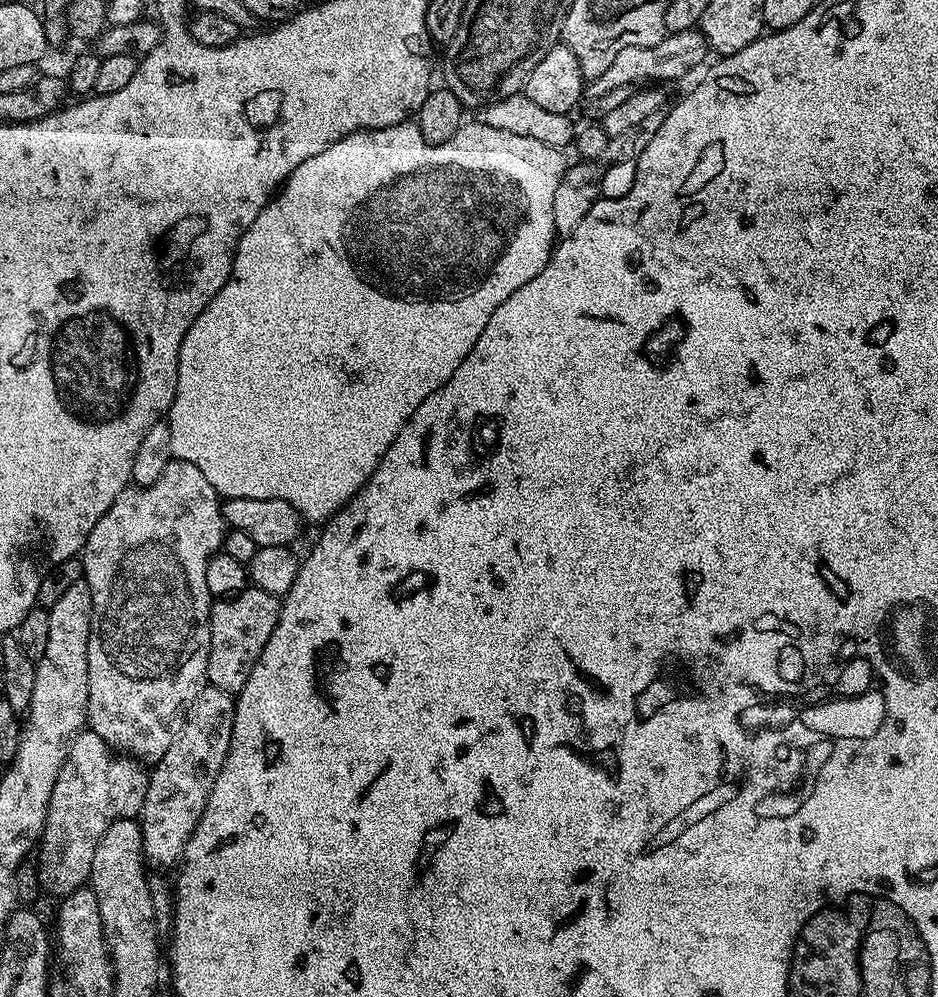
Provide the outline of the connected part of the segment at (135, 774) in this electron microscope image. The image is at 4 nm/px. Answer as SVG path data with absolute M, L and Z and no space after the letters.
M81 730L68 748L68 757L58 770L58 778L54 782L54 790L50 794L48 813L44 819L44 831L38 841L40 860L38 871L40 882L48 888L56 898L68 896L74 890L85 887L89 883L94 862L94 850L98 850L98 842L102 834L116 820L131 820L139 817L146 790L149 773L144 772L145 765L141 761L119 751L109 748L107 742L98 738L91 730Z

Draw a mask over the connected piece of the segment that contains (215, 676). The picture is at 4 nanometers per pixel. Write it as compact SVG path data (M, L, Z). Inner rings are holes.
M255 586L245 588L237 596L220 598L213 603L208 655L208 684L211 687L238 694L242 686L246 686L246 678L250 678L254 662L258 662L266 642L270 642L270 634L274 634L280 606L278 597Z

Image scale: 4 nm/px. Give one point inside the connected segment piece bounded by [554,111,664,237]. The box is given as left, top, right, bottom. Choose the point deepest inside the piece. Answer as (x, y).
(578, 189)

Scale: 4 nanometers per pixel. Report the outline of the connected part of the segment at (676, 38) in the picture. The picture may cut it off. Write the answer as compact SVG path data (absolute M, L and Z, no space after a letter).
M699 30L665 35L664 40L654 46L626 46L626 50L621 50L615 56L614 62L610 62L610 66L606 66L602 74L598 74L598 78L585 83L583 99L591 102L602 98L606 90L632 88L647 82L664 82L660 80L680 80L691 68L698 67L703 62L704 55L709 55L709 52L708 43Z

